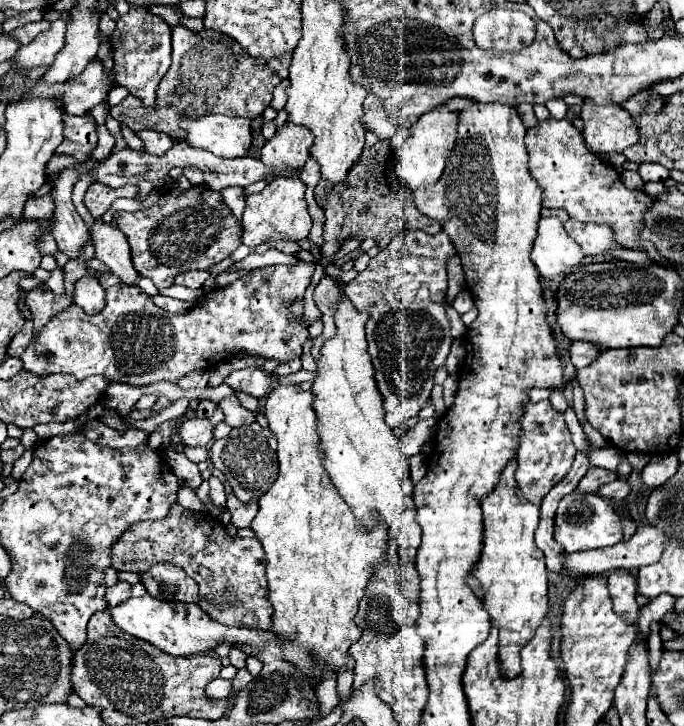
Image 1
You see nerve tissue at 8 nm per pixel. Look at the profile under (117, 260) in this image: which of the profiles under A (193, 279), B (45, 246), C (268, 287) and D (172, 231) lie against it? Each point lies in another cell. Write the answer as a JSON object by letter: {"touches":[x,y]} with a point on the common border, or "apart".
{"A":"apart","B":"apart","C":{"touches":[128,284]},"D":{"touches":[130,251]}}

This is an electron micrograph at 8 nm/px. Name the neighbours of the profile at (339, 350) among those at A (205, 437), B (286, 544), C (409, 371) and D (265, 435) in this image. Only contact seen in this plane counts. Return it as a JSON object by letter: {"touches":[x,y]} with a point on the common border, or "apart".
{"A":"apart","B":{"touches":[335,485]},"C":{"touches":[369,357]},"D":"apart"}

